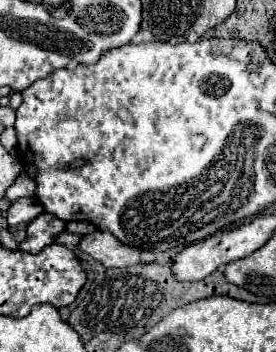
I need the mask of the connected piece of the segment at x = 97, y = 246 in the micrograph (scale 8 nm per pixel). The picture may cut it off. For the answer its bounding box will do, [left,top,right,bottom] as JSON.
[79,231,143,267]

